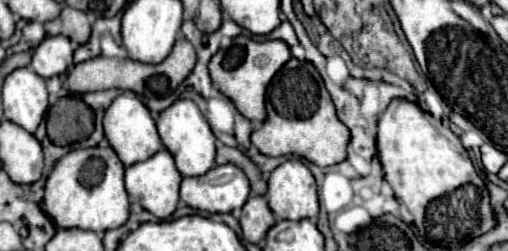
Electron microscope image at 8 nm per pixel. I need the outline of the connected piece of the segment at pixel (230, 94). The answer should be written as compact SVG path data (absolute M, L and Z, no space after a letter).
M237 36L233 40L233 46L227 50L219 50L211 62L209 62L209 72L213 86L223 92L235 108L247 118L247 120L259 120L265 122L267 112L265 112L265 92L275 76L275 72L291 58L289 46L283 40L265 40L257 42L247 36Z

